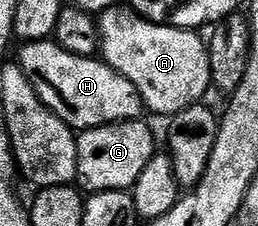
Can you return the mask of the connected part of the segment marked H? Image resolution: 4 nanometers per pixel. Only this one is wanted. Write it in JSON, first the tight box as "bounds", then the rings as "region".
{"bounds":[18,39,145,130],"region":[[[52,39],[29,41],[19,47],[18,64],[26,79],[30,79],[38,99],[42,99],[44,106],[56,113],[58,119],[71,125],[73,130],[97,129],[121,121],[135,121],[145,112],[144,101],[134,83],[111,69],[107,61],[95,56],[80,57],[76,53],[69,53]]]}

